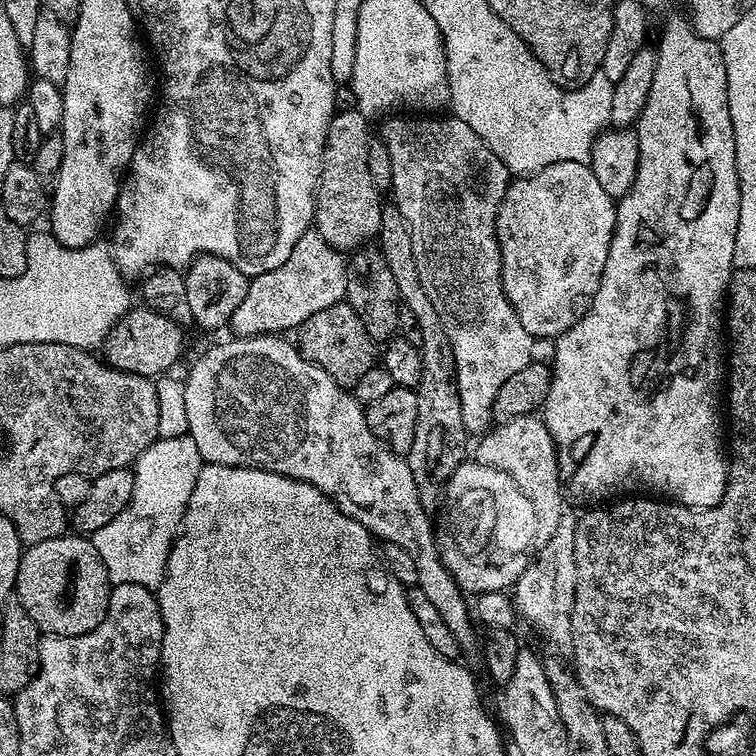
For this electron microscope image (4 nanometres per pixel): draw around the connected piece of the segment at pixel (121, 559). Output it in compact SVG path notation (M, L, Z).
M187 434L161 435L138 457L132 468L134 494L130 494L126 510L90 536L113 585L137 584L159 589L172 543L184 523L190 494L194 494L194 482L198 482L198 474L204 465L202 454L198 454L198 446L194 446Z

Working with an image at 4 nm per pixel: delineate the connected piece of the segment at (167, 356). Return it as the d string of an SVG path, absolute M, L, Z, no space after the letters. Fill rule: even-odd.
M133 306L105 338L102 356L111 367L120 372L160 378L163 372L170 371L179 362L180 355L184 352L184 332L185 329L181 325L158 314L152 308Z

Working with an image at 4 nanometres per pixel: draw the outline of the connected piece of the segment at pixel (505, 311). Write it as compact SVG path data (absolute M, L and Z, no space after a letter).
M396 114L385 119L378 129L390 152L393 167L391 199L396 209L410 226L410 242L414 242L414 262L418 262L418 278L422 278L422 290L426 290L442 326L446 326L446 338L454 350L458 398L462 402L462 422L470 434L483 434L493 423L494 394L502 390L506 378L518 374L522 366L533 363L534 338L522 326L514 306L504 293L500 277L500 247L496 237L496 215L510 183L508 167L462 122L457 116L440 118L413 118L408 114Z

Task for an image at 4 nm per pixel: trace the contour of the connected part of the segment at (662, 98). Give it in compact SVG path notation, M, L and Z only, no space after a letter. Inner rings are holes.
M683 15L672 16L664 24L664 29L660 32L660 44L655 45L656 69L654 70L654 82L650 82L650 96L646 98L646 106L642 114L636 119L634 131L638 138L638 174L634 178L634 184L624 196L619 197L616 204L616 231L612 233L610 250L606 258L606 266L602 270L602 278L598 290L592 296L592 302L584 312L584 315L576 321L576 325L567 328L562 335L555 337L556 353L553 354L550 367L552 369L552 381L550 390L544 399L542 409L542 419L544 425L550 430L550 434L556 443L556 457L560 467L560 487L563 495L568 496L580 506L596 506L601 502L611 501L613 498L623 497L625 494L636 494L640 484L644 488L649 488L649 493L659 494L663 499L677 504L685 504L687 508L713 508L722 502L724 487L728 481L728 460L726 459L726 424L722 419L722 389L726 384L726 352L720 349L720 336L722 340L722 301L728 291L728 283L732 280L734 265L734 238L738 234L738 210L740 209L740 183L738 182L738 170L736 169L736 155L734 154L734 126L730 122L730 106L728 105L728 91L726 90L726 66L724 65L724 54L721 45L715 40L707 40L697 34L692 28L691 19Z

